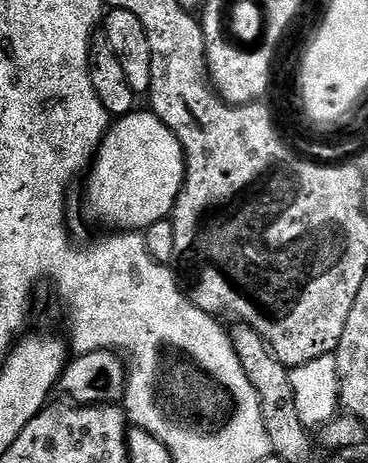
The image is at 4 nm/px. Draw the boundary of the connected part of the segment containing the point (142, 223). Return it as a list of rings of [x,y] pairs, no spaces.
[[[136,109],[130,111],[128,115],[120,115],[107,128],[107,135],[99,143],[99,152],[94,157],[94,160],[89,168],[87,179],[87,203],[95,210],[95,215],[99,219],[104,219],[107,223],[112,223],[112,228],[122,229],[127,233],[139,233],[146,229],[149,225],[153,225],[157,221],[168,218],[174,212],[175,202],[183,188],[183,179],[187,175],[187,161],[183,154],[183,147],[177,141],[177,137],[169,130],[165,124],[158,119],[154,111],[150,109]]]

